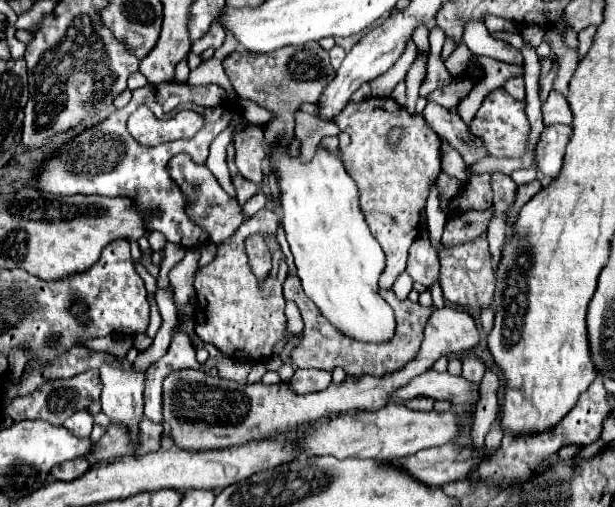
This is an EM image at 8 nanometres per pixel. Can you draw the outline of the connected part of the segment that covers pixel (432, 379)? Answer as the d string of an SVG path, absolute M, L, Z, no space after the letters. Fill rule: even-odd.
M423 372L413 378L405 388L393 394L393 400L405 402L409 398L429 396L433 400L449 400L451 404L467 404L475 406L479 400L479 386L465 380L463 376L453 376L449 372Z

